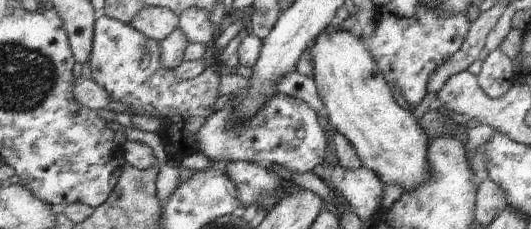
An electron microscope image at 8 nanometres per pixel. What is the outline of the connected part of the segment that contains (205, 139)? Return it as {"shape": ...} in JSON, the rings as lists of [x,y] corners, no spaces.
{"shape":[[[274,93],[268,100],[267,105],[255,114],[255,117],[247,121],[237,120],[235,102],[228,100],[224,106],[216,111],[208,122],[198,131],[201,152],[216,164],[225,164],[230,161],[248,161],[264,165],[280,165],[297,173],[312,172],[318,165],[326,164],[326,137],[318,122],[318,114],[304,100],[283,93]]]}

